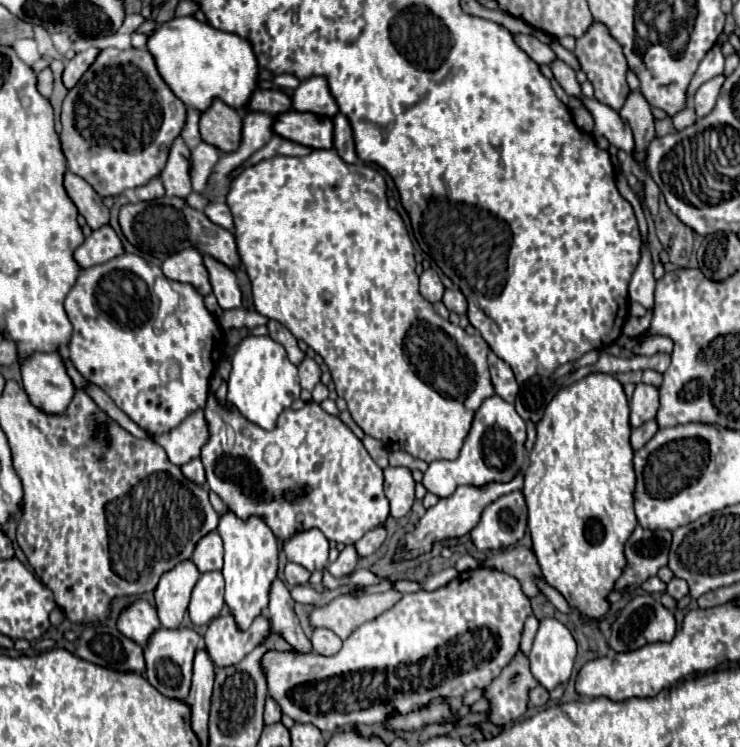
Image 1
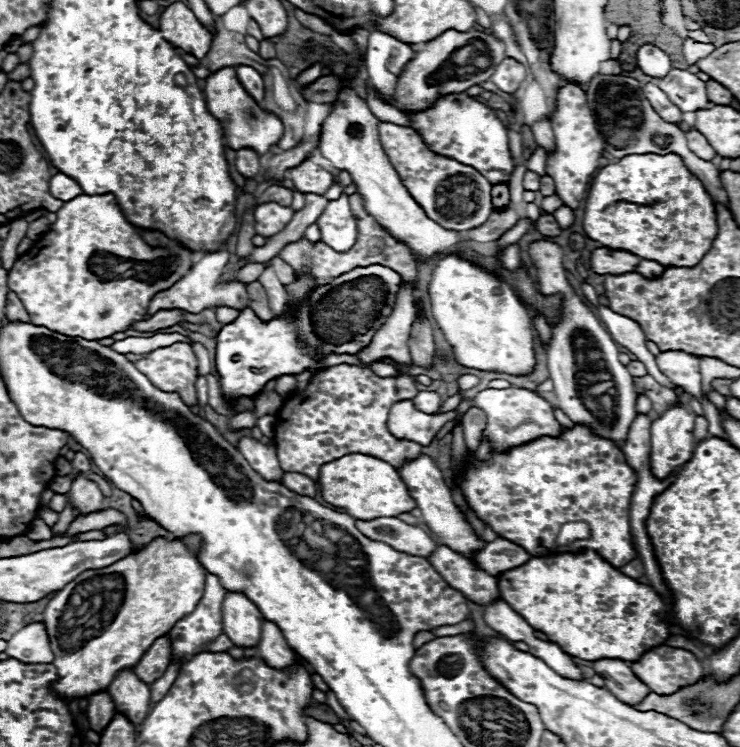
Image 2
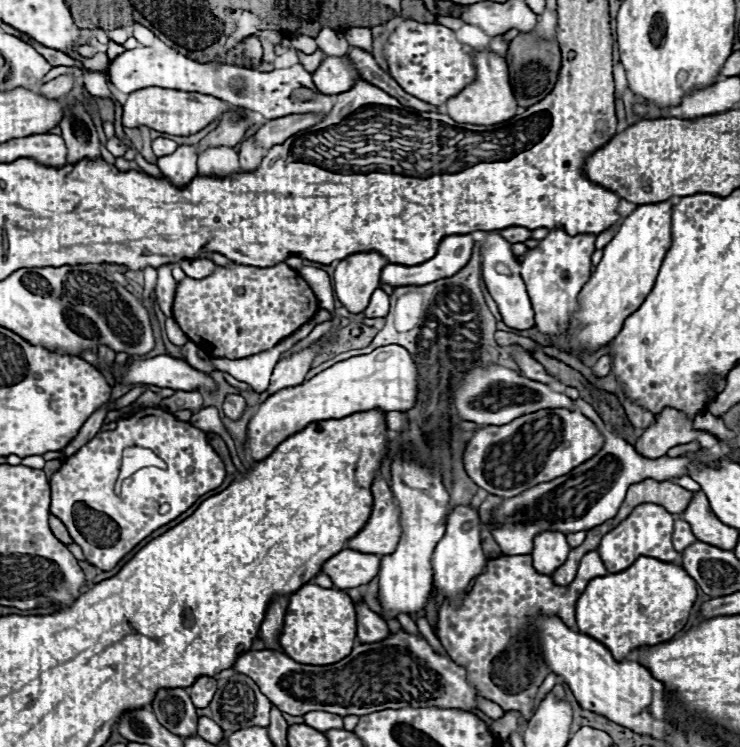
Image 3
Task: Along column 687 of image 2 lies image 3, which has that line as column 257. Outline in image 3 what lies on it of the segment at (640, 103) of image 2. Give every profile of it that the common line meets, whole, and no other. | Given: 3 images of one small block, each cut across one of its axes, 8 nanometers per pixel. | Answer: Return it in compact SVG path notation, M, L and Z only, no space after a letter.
M254 136L246 138L240 144L240 168L242 170L256 170L256 166L260 164L260 158L264 158L266 148L260 148L254 140Z

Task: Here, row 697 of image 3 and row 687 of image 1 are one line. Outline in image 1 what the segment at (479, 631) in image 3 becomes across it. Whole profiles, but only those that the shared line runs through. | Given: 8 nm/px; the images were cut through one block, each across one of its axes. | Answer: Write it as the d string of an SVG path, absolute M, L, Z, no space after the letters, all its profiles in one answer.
M518 650L512 662L496 676L486 688L484 696L490 702L488 720L496 726L506 726L518 720L528 710L530 690L538 686L538 680L532 676L528 656Z

